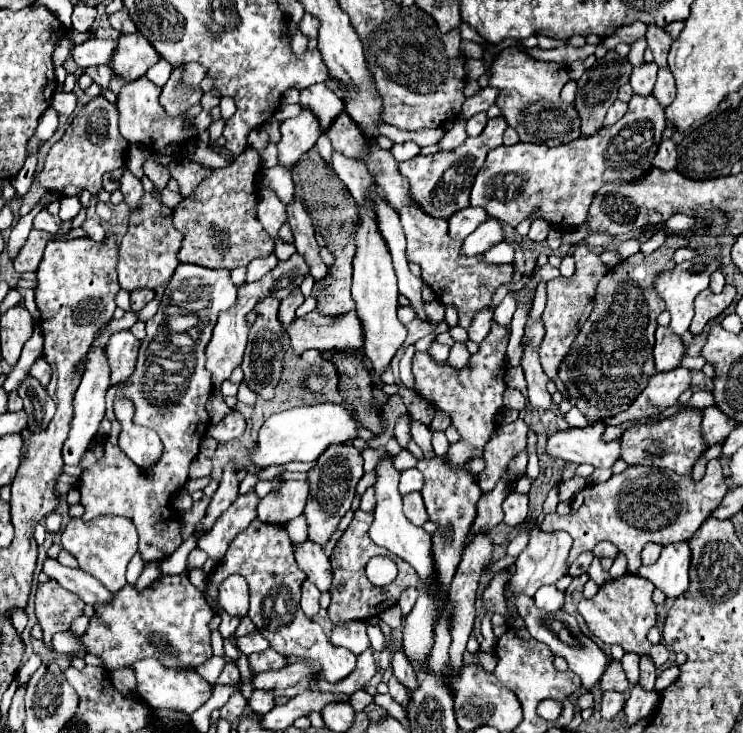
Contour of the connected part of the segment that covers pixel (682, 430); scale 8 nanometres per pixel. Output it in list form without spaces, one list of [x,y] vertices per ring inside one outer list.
[[[681,409],[677,415],[653,423],[653,425],[635,425],[633,429],[621,435],[621,459],[629,465],[655,465],[669,467],[677,475],[689,475],[697,459],[709,449],[701,435],[701,411],[699,409]]]

